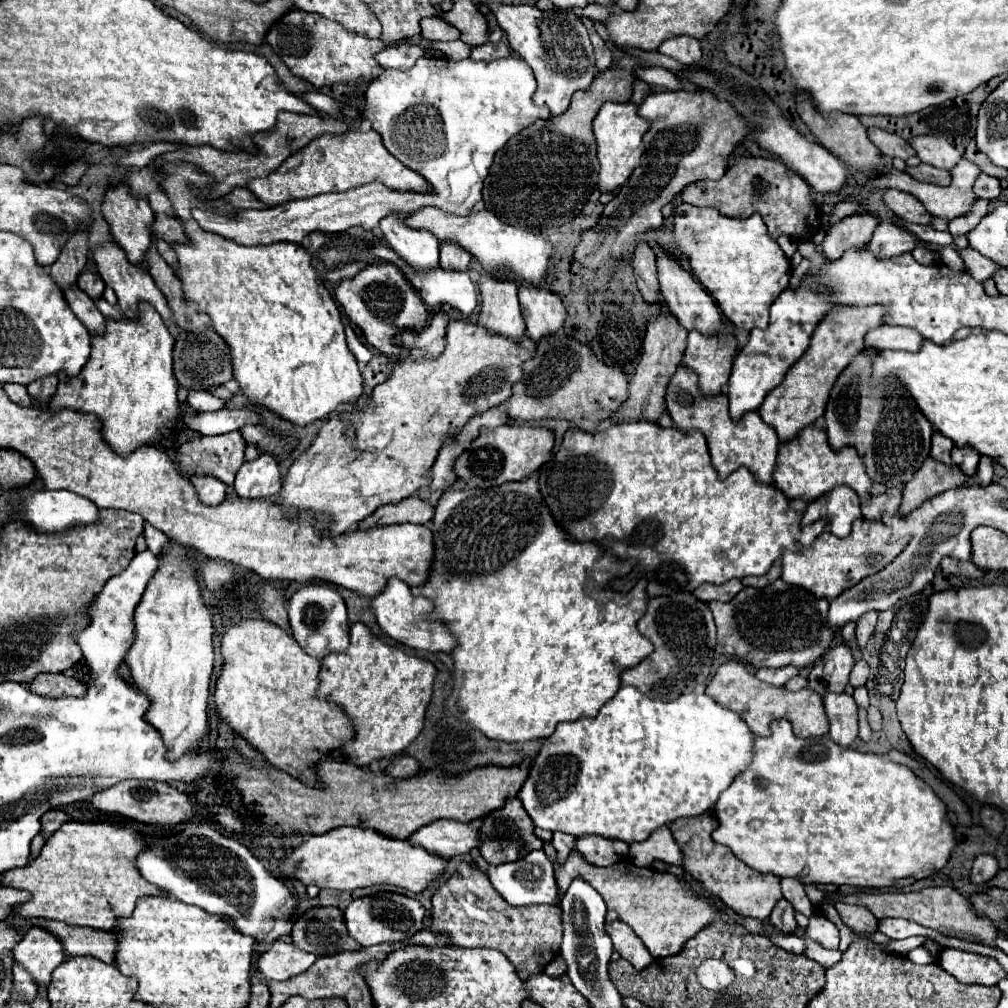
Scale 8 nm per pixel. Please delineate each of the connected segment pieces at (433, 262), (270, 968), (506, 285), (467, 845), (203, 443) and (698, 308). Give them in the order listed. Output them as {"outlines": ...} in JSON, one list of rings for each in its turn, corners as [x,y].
{"outlines":[[[[388,214],[386,218],[380,220],[380,230],[384,234],[384,240],[410,264],[410,266],[416,266],[416,270],[430,270],[432,266],[438,266],[438,248],[440,248],[440,242],[438,238],[434,238],[428,230],[416,230],[416,228],[410,228],[406,222],[406,214]]],[[[276,942],[272,950],[260,954],[258,970],[270,980],[288,980],[306,972],[314,964],[316,956],[304,952],[288,942]]],[[[482,274],[478,284],[480,284],[480,296],[482,296],[478,322],[514,340],[522,338],[526,332],[526,326],[520,314],[516,282],[500,280],[492,274]]],[[[436,820],[418,832],[414,832],[408,842],[426,848],[432,854],[452,858],[456,854],[468,854],[480,846],[480,832],[470,824],[456,820]]],[[[238,432],[224,436],[198,436],[178,448],[178,468],[182,474],[212,474],[232,486],[236,472],[244,464],[246,442]]],[[[650,240],[650,248],[656,254],[656,268],[658,268],[658,280],[660,280],[660,290],[664,296],[664,302],[668,304],[670,312],[678,318],[678,322],[686,328],[686,330],[698,330],[702,334],[720,334],[722,328],[722,316],[720,310],[714,302],[714,298],[702,288],[700,282],[696,282],[690,272],[686,268],[682,268],[680,262],[676,262],[674,256],[668,254],[668,250],[664,250],[656,240]]]]}

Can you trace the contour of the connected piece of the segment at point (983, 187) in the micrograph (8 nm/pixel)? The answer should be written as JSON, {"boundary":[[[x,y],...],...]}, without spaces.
{"boundary":[[[980,174],[974,182],[976,198],[984,198],[984,200],[996,200],[1000,196],[1000,182],[994,176],[988,174]]]}

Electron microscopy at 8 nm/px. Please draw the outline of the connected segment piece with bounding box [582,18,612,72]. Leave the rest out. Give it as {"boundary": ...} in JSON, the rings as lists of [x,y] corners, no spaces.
{"boundary":[[[582,18],[584,26],[588,28],[588,34],[590,34],[590,40],[592,40],[592,46],[594,46],[594,54],[596,54],[596,68],[602,72],[606,68],[612,66],[612,52],[610,48],[606,46],[606,42],[598,36],[596,28],[594,28],[594,22],[590,18]]]}

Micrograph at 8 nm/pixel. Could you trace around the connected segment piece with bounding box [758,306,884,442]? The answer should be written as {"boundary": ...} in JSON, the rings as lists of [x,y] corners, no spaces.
{"boundary":[[[838,306],[832,308],[832,312],[818,324],[806,354],[786,372],[782,384],[776,386],[764,398],[758,410],[762,420],[776,430],[782,442],[794,438],[802,428],[814,424],[824,414],[830,390],[838,374],[860,352],[860,348],[864,350],[866,332],[882,326],[882,314],[884,314],[882,306],[862,306],[862,308]]]}

